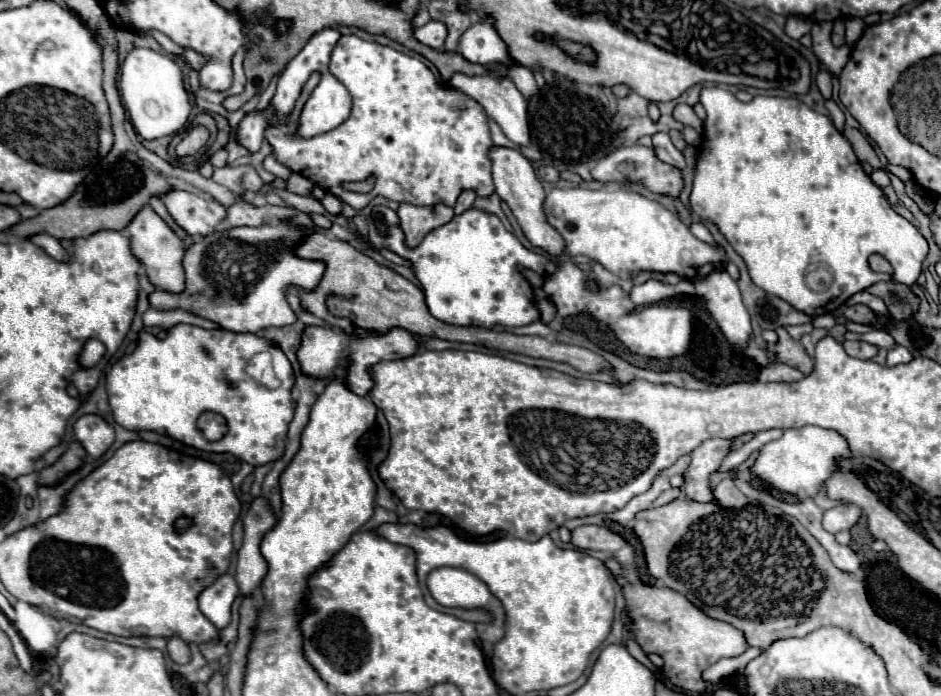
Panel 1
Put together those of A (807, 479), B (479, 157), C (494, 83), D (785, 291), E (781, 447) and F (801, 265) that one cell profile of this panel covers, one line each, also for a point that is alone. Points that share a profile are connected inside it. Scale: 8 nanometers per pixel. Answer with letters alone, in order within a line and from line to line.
A E
B
C
D F

